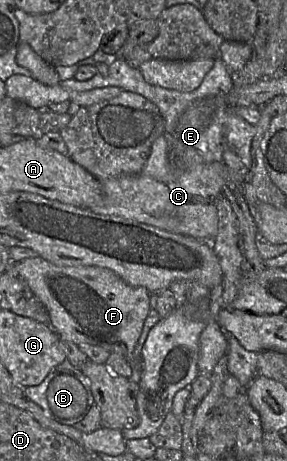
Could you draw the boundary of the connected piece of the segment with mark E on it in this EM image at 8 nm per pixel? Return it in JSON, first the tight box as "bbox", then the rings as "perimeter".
{"bbox":[60,58,256,170],"perimeter":[[[116,58],[108,65],[108,75],[96,74],[86,81],[64,80],[60,86],[66,90],[82,92],[104,87],[119,87],[123,91],[135,93],[155,104],[165,121],[163,136],[168,143],[170,162],[178,168],[222,161],[226,149],[232,149],[240,158],[246,170],[251,166],[251,144],[256,126],[247,123],[234,113],[229,106],[227,96],[233,88],[231,72],[219,59],[206,74],[201,85],[191,92],[179,92],[153,86],[147,83],[139,68],[131,67],[123,59]]]}

